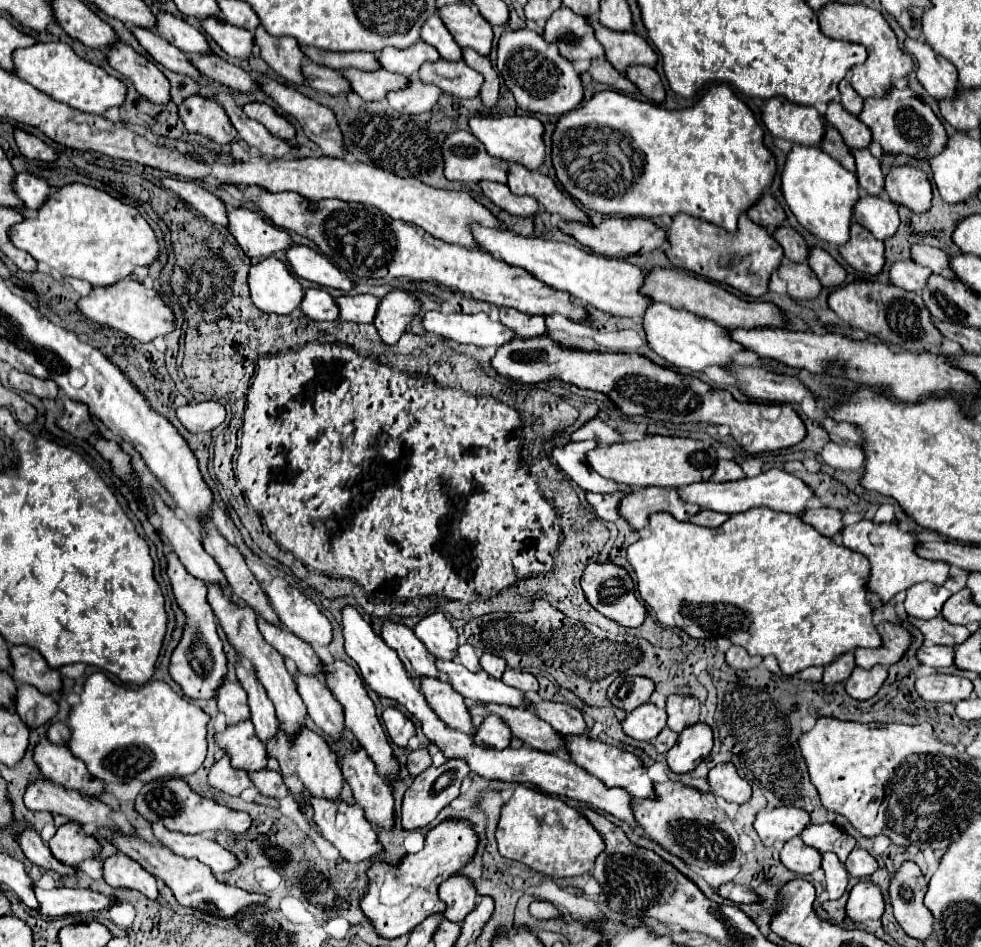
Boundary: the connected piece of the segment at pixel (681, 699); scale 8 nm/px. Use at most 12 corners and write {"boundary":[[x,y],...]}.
{"boundary":[[670,695],[668,727],[676,733],[700,723],[700,701]]}

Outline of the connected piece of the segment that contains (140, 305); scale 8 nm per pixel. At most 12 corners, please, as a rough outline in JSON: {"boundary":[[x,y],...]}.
{"boundary":[[134,279],[94,287],[78,307],[140,343],[176,329],[174,311]]}

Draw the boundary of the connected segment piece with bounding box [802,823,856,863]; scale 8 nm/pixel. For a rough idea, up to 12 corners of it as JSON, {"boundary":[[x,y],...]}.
{"boundary":[[832,823],[808,825],[802,841],[842,863],[856,839]]}

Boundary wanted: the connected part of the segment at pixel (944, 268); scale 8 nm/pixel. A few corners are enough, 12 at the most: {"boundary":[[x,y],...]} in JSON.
{"boundary":[[912,245],[912,259],[932,273],[948,275],[950,257],[928,245]]}

